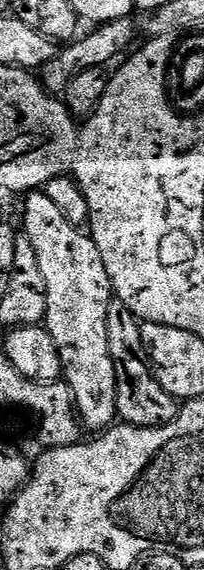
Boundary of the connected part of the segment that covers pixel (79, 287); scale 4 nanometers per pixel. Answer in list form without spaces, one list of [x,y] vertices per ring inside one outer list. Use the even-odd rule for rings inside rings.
[[[35,190],[25,197],[26,205],[22,208],[22,224],[20,223],[21,231],[32,242],[32,250],[36,250],[36,262],[40,262],[40,274],[44,274],[48,294],[44,327],[52,334],[58,347],[64,380],[70,385],[74,395],[74,407],[78,410],[79,421],[87,429],[106,430],[119,419],[118,375],[108,342],[108,312],[115,299],[114,287],[110,285],[108,270],[104,266],[104,258],[100,258],[100,250],[96,246],[94,237],[83,229],[82,233],[66,217],[65,210],[44,193],[45,191]]]

